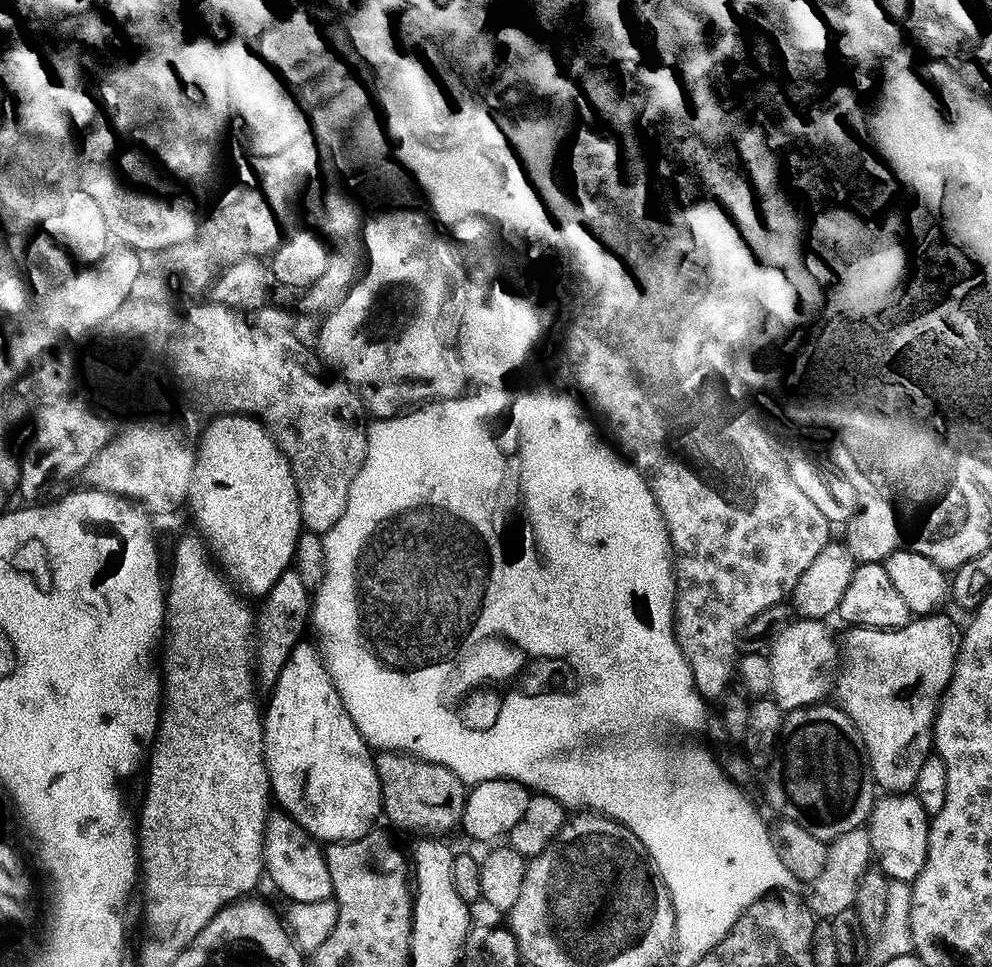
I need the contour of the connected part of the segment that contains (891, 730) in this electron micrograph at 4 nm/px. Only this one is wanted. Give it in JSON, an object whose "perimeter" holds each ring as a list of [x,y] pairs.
{"perimeter":[[[922,612],[918,616],[912,614],[904,623],[893,628],[868,628],[865,624],[833,619],[828,632],[826,628],[828,655],[825,671],[836,688],[835,703],[856,727],[871,779],[877,785],[880,783],[888,794],[904,794],[911,790],[922,762],[926,762],[934,748],[936,710],[950,682],[950,666],[954,662],[958,643],[957,625],[947,615],[944,616],[936,612]]]}

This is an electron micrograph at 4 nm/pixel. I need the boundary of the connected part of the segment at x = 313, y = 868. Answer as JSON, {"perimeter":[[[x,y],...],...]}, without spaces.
{"perimeter":[[[276,810],[264,823],[264,870],[267,879],[272,879],[272,884],[285,896],[285,901],[294,904],[305,904],[306,902],[322,902],[333,899],[330,872],[324,862],[324,848],[313,840],[308,833],[294,822],[292,817],[283,810]]]}

